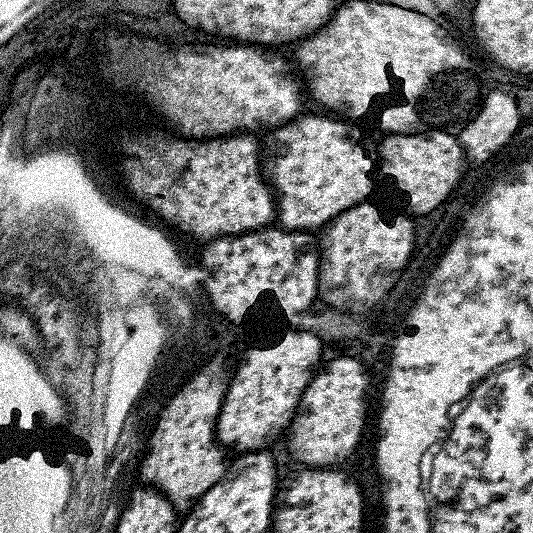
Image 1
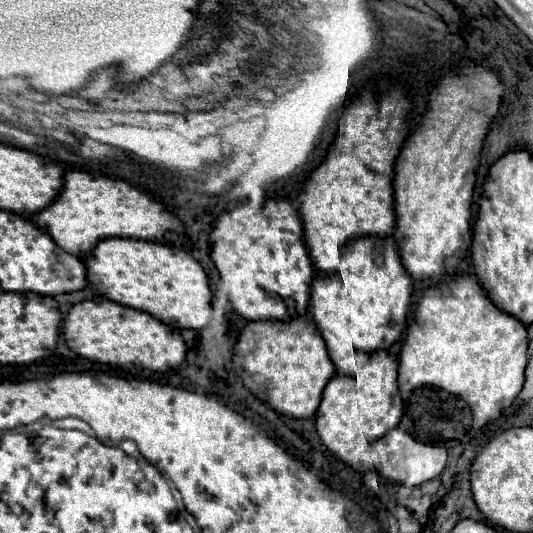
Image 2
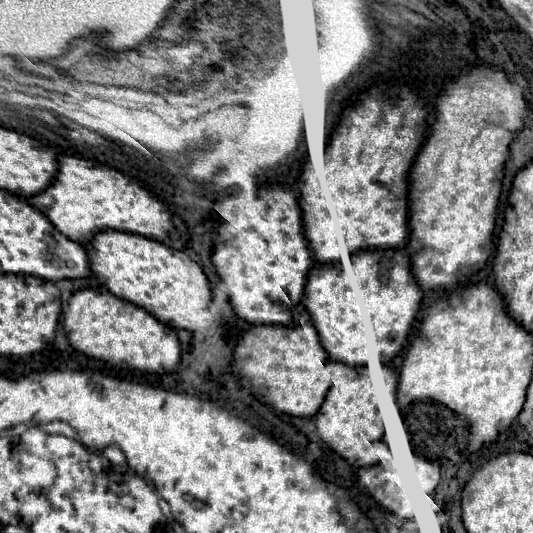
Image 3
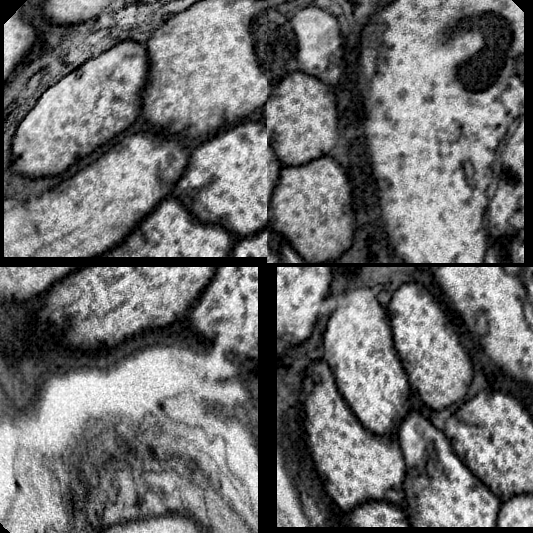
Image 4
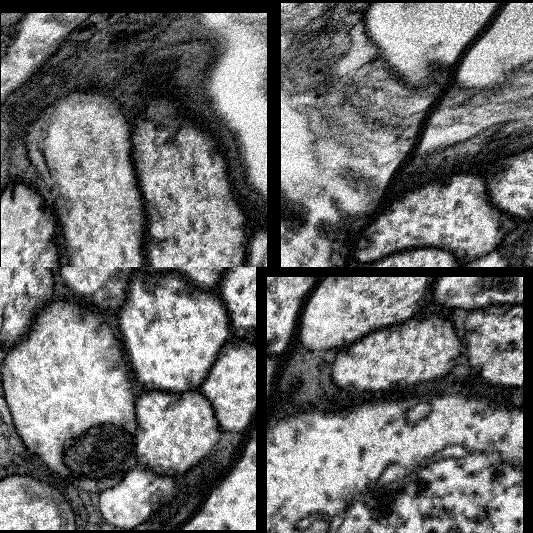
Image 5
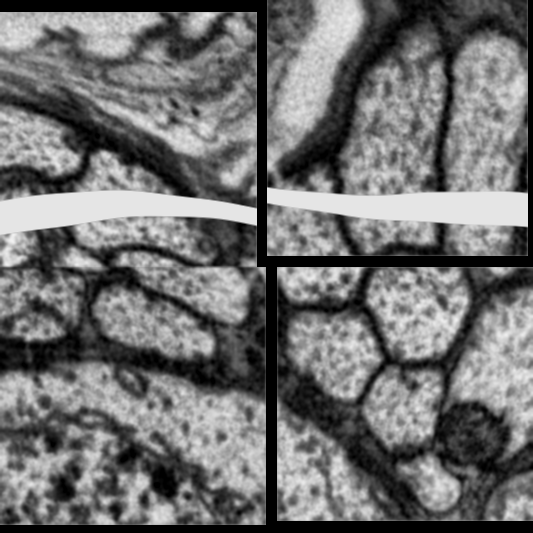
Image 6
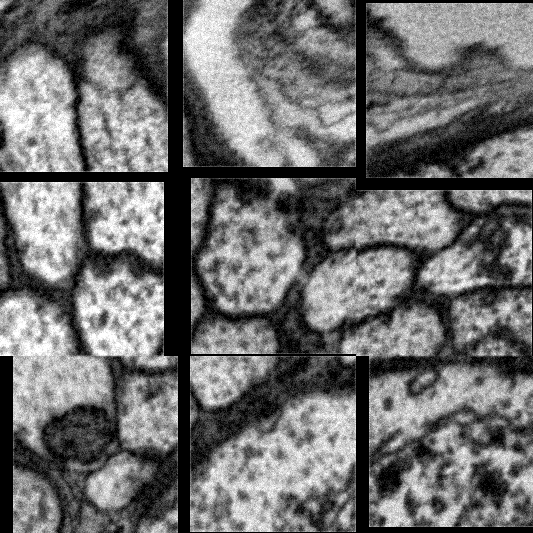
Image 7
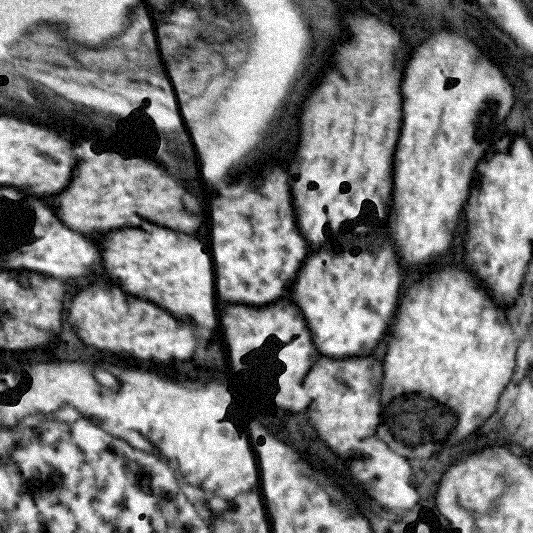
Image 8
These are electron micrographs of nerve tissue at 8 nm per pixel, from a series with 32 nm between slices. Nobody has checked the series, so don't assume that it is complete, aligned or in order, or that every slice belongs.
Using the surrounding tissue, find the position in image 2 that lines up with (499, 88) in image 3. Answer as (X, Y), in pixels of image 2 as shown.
(486, 75)

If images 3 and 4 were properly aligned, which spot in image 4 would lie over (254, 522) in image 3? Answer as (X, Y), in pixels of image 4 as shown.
(443, 118)

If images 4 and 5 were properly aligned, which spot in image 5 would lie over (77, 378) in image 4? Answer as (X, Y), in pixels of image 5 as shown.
(220, 110)

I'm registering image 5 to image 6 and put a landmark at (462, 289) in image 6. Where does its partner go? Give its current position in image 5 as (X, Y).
(128, 309)

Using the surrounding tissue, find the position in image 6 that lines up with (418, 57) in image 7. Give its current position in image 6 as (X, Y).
(128, 48)

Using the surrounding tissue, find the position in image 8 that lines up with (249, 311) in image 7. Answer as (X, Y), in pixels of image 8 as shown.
(245, 300)

